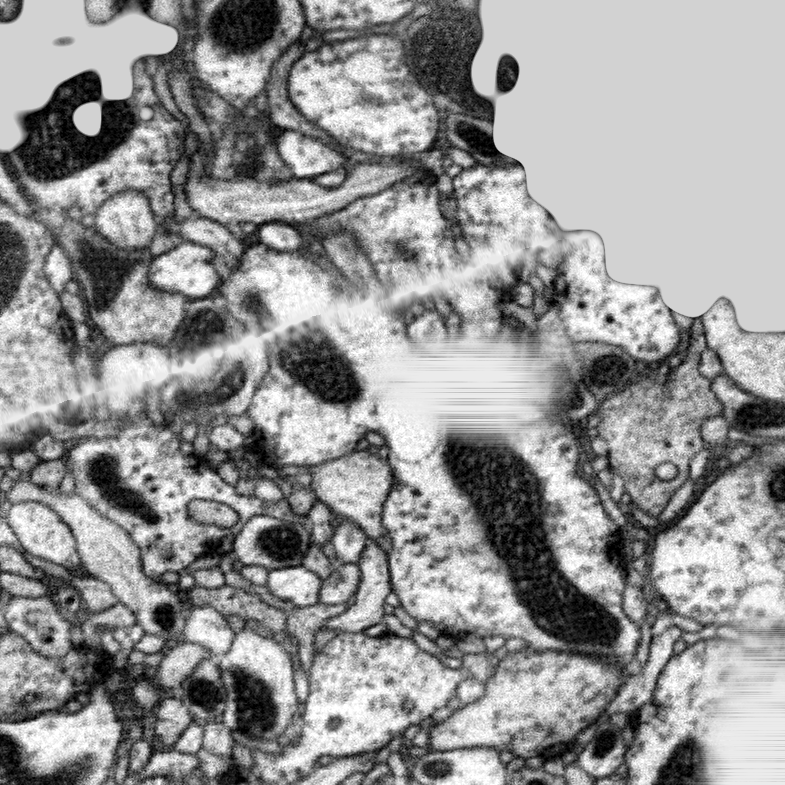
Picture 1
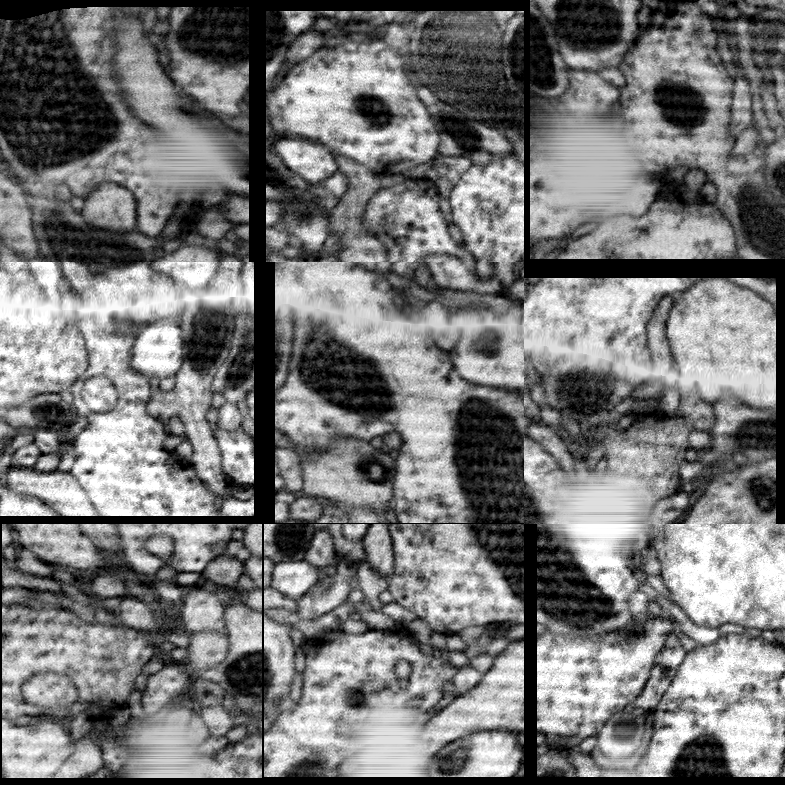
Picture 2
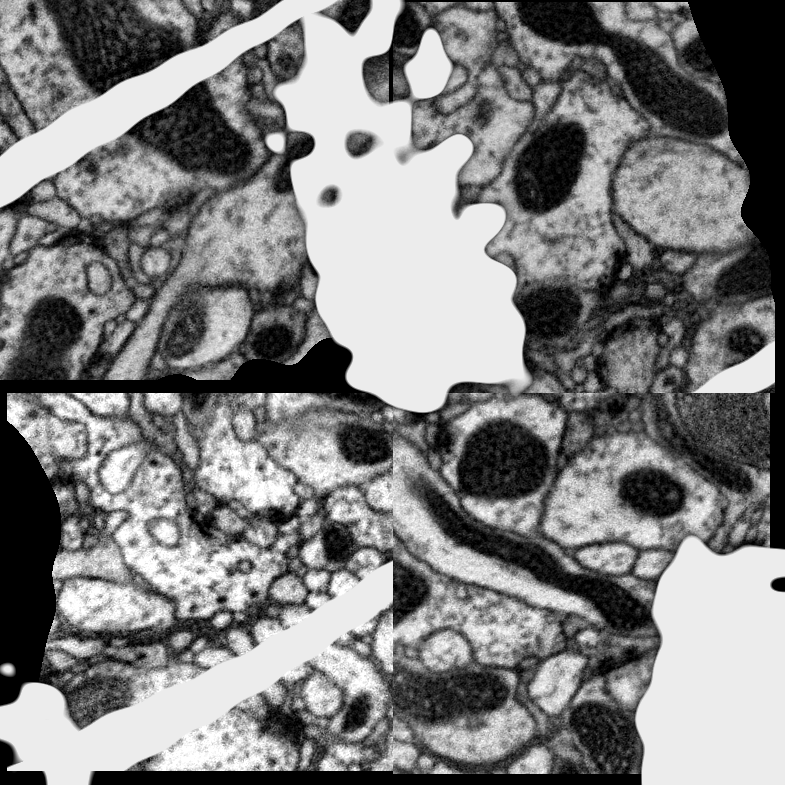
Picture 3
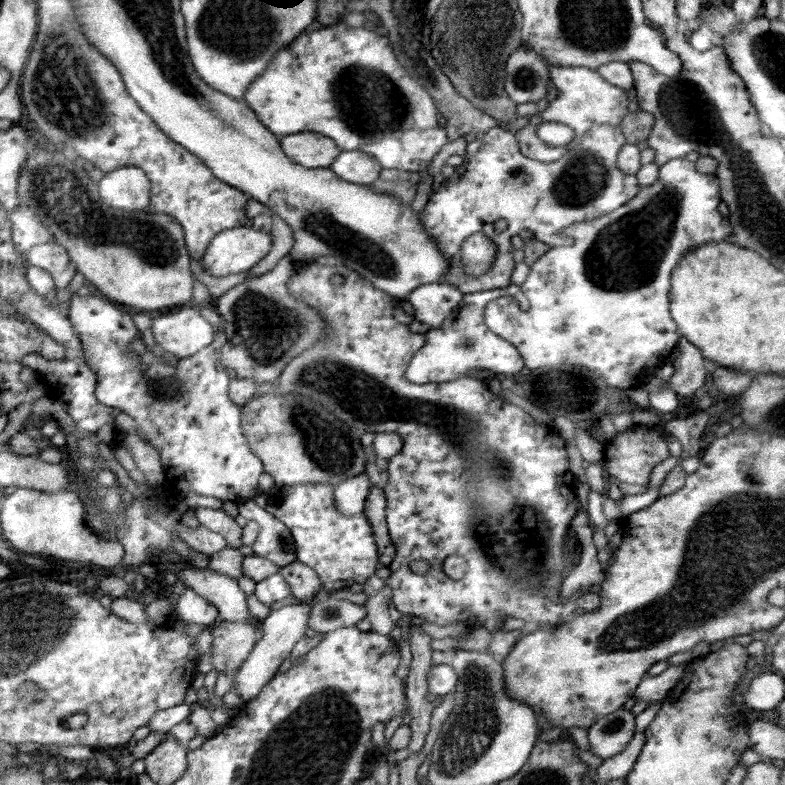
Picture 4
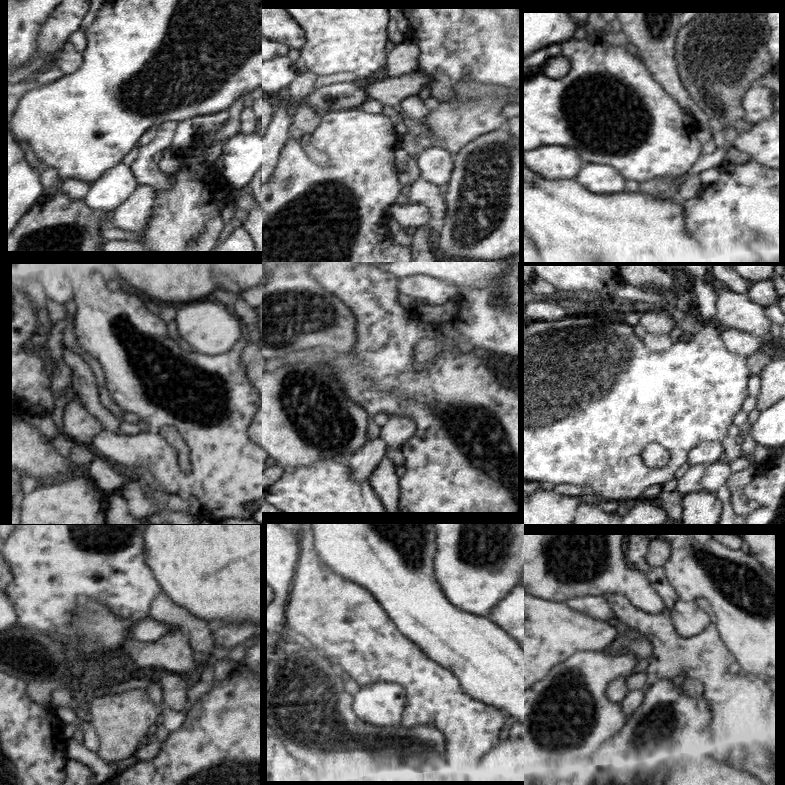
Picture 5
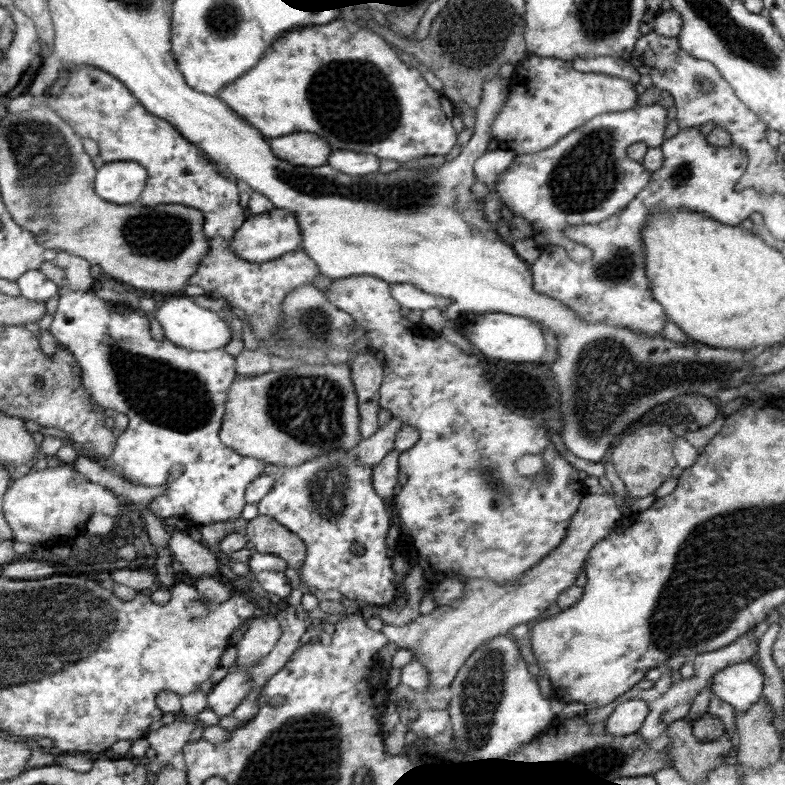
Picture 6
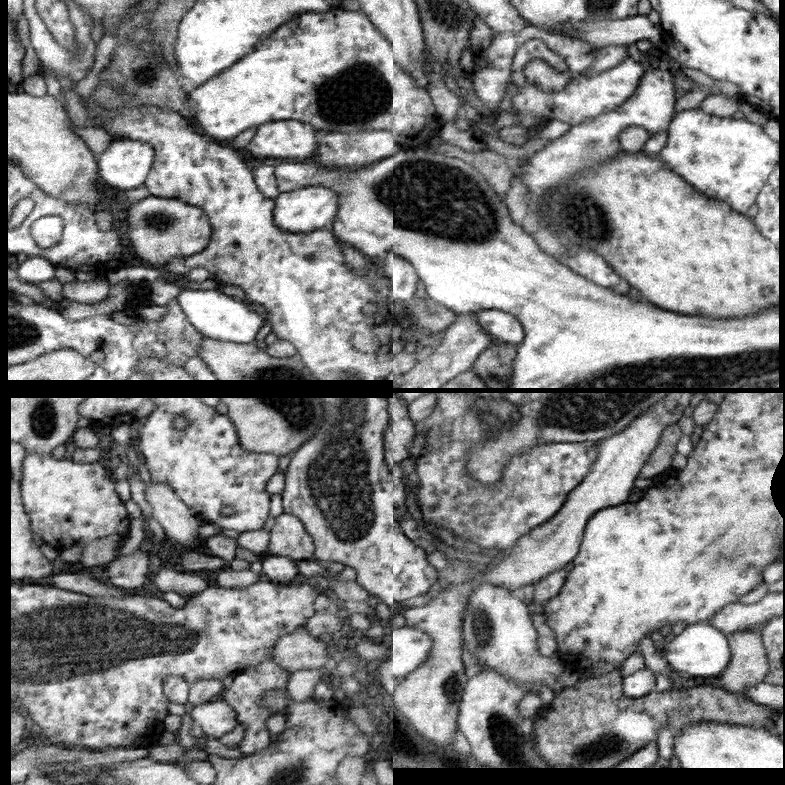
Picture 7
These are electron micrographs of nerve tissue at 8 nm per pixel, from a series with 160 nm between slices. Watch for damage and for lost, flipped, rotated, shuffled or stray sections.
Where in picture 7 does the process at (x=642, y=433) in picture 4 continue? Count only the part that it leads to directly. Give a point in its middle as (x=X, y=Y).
(x=660, y=459)

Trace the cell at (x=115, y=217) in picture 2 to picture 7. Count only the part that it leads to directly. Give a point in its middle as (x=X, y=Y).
(x=126, y=164)

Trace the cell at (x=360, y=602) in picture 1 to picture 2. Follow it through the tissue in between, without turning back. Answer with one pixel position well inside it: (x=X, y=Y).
(x=379, y=554)

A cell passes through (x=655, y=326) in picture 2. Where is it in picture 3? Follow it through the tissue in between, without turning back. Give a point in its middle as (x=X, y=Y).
(x=640, y=253)

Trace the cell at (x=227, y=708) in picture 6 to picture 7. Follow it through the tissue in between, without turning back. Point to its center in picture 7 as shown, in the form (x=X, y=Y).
(x=216, y=718)

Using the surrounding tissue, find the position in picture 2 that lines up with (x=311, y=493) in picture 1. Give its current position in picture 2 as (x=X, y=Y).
(x=324, y=496)

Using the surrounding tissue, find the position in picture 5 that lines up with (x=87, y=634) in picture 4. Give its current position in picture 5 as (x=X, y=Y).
(x=620, y=375)

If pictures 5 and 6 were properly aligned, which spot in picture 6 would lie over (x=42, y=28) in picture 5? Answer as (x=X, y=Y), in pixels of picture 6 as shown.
(x=548, y=564)

